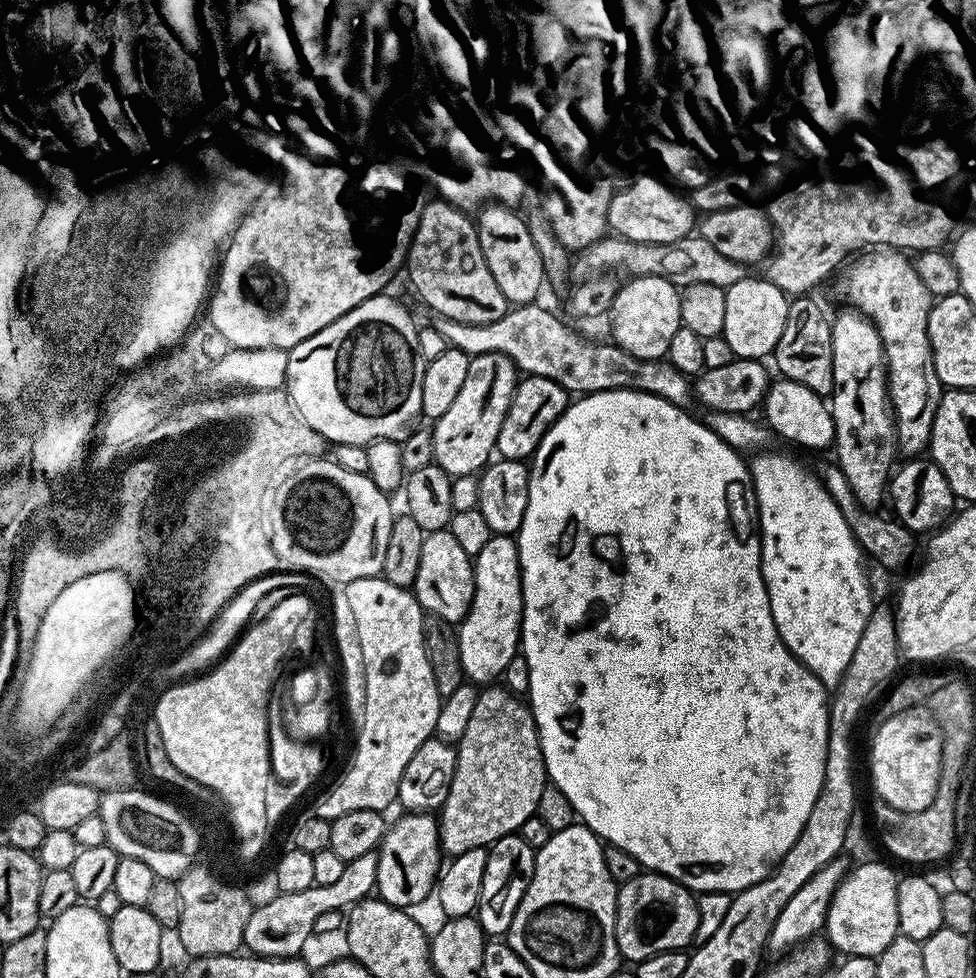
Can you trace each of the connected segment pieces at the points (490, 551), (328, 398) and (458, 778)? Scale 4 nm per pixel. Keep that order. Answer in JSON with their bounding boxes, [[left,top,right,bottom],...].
[[456,535,522,686],[284,295,424,446],[438,686,546,858]]

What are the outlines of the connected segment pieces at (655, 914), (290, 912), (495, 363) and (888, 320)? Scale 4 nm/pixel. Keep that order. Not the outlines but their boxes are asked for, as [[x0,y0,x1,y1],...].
[[616,871,698,962],[244,852,378,958],[431,352,518,478],[844,250,942,456]]

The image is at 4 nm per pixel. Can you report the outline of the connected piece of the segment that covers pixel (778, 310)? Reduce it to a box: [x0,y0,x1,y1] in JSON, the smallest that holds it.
[723,274,790,361]

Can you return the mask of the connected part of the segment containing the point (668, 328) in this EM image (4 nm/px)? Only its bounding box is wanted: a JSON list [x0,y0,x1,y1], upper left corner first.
[610,276,681,360]

